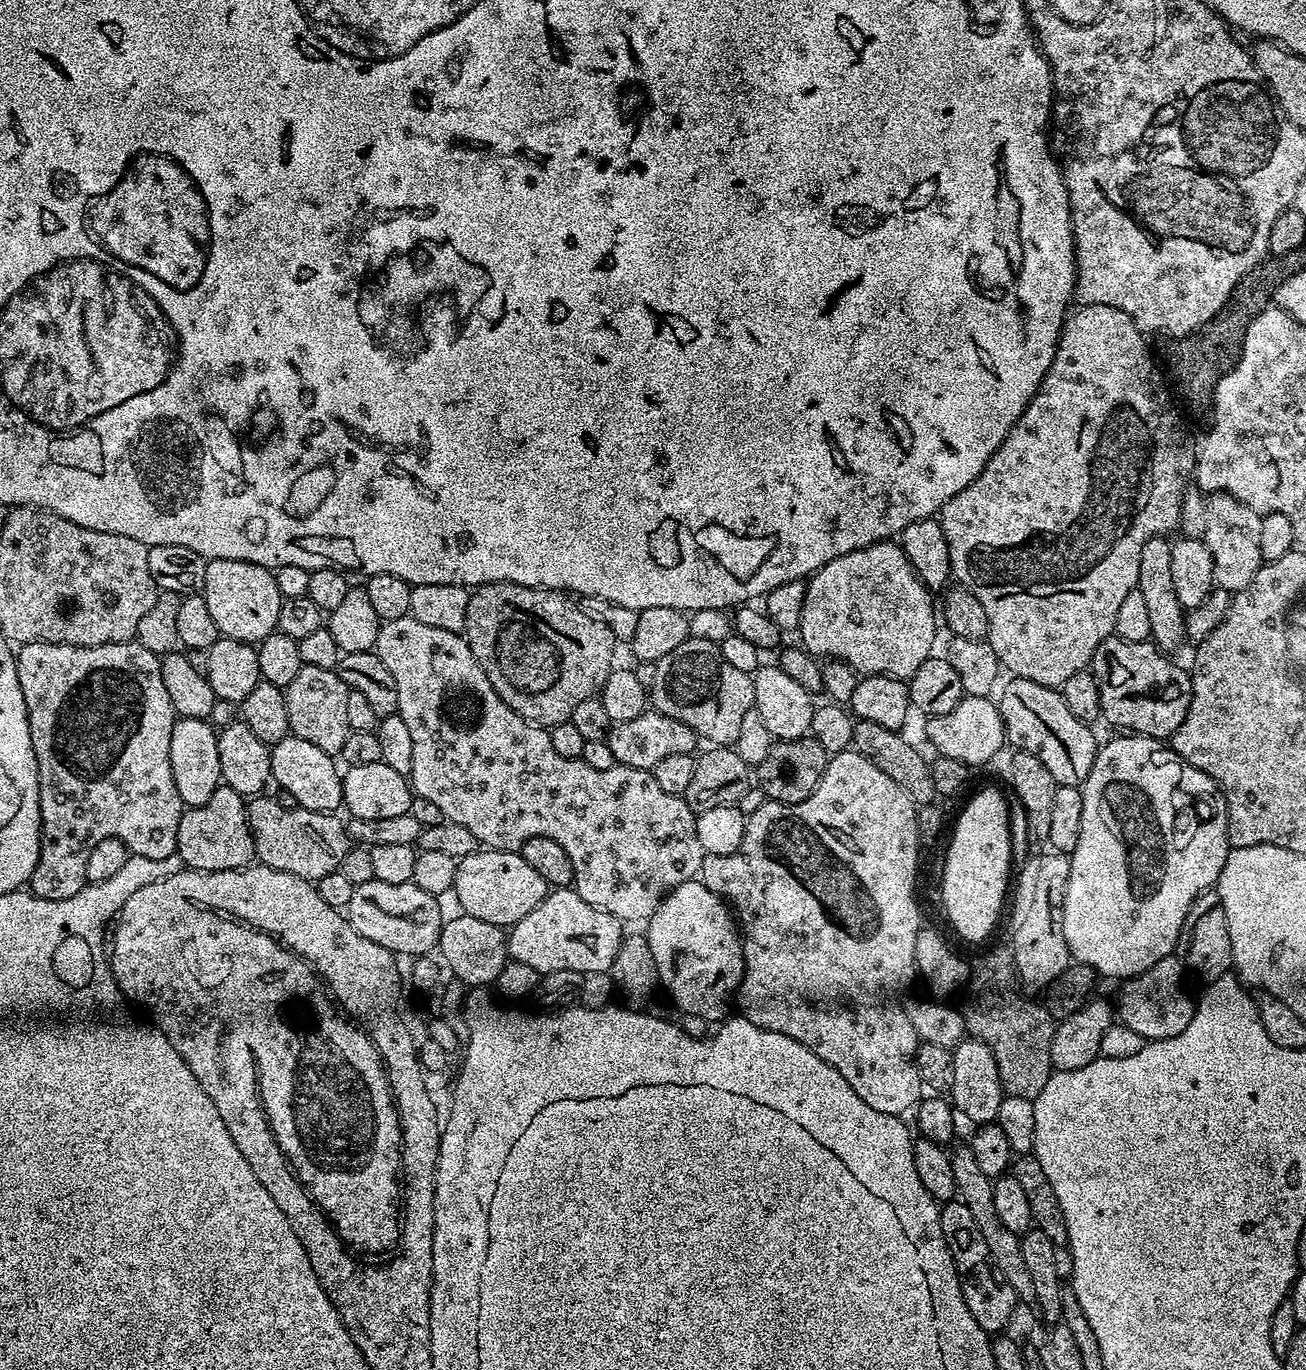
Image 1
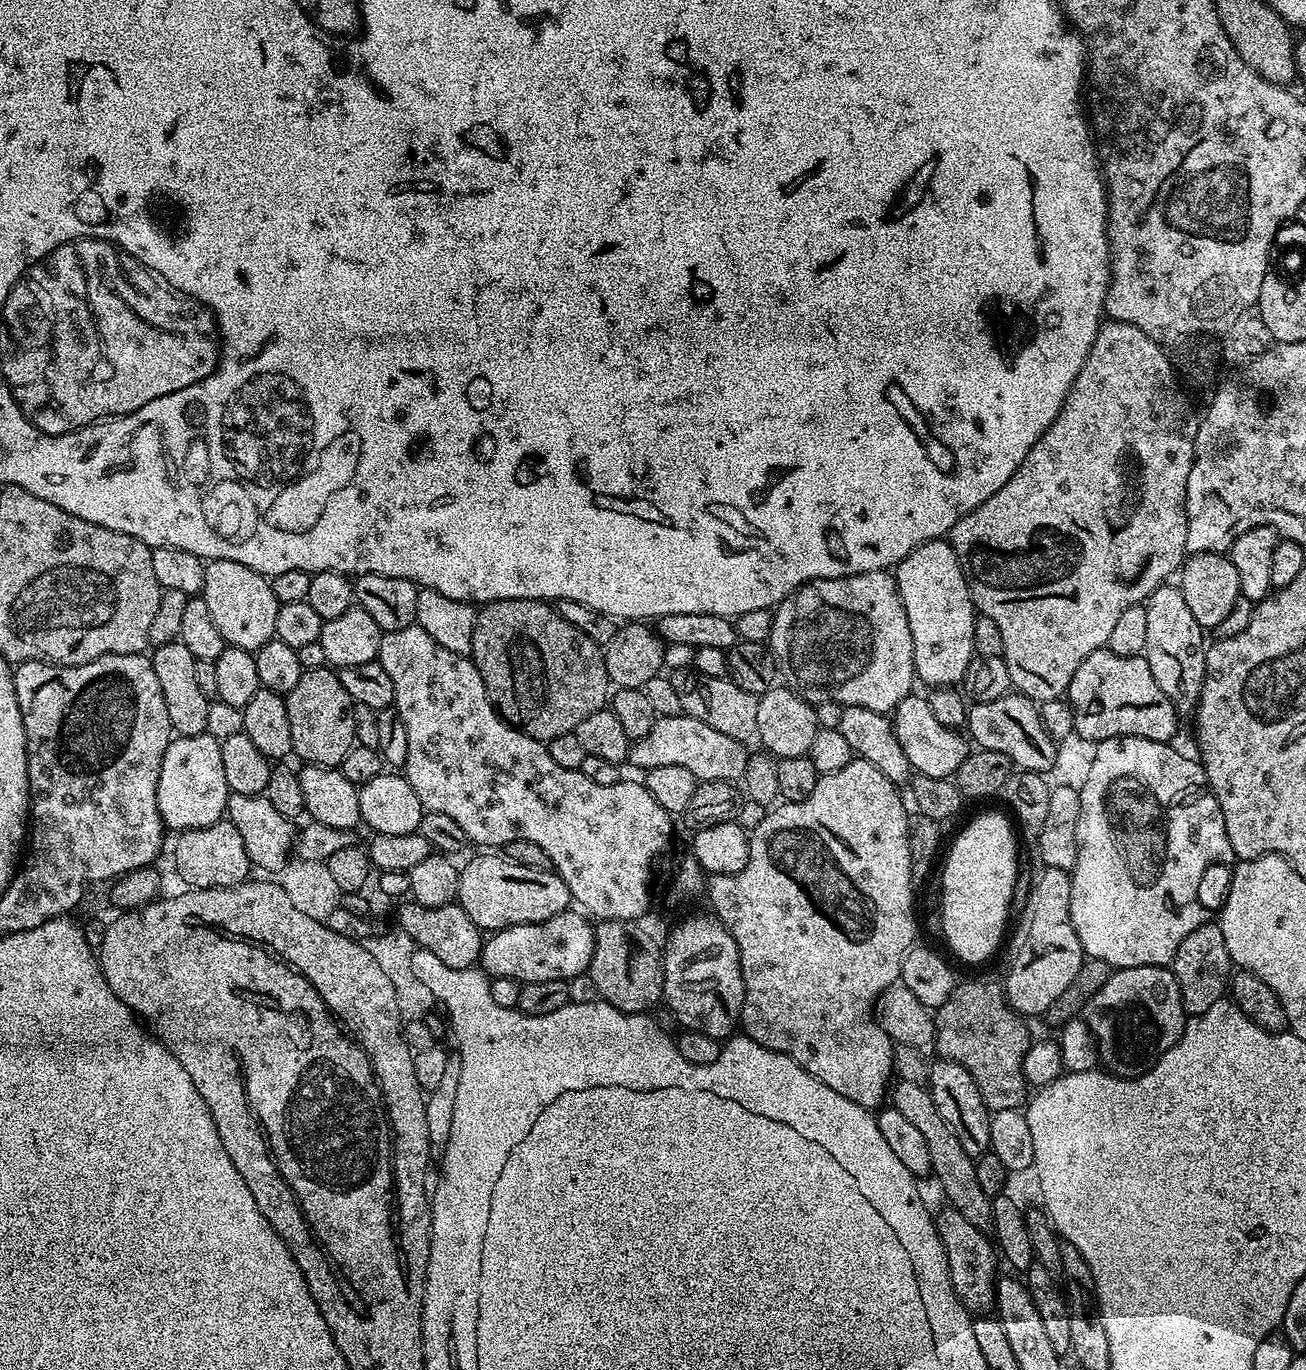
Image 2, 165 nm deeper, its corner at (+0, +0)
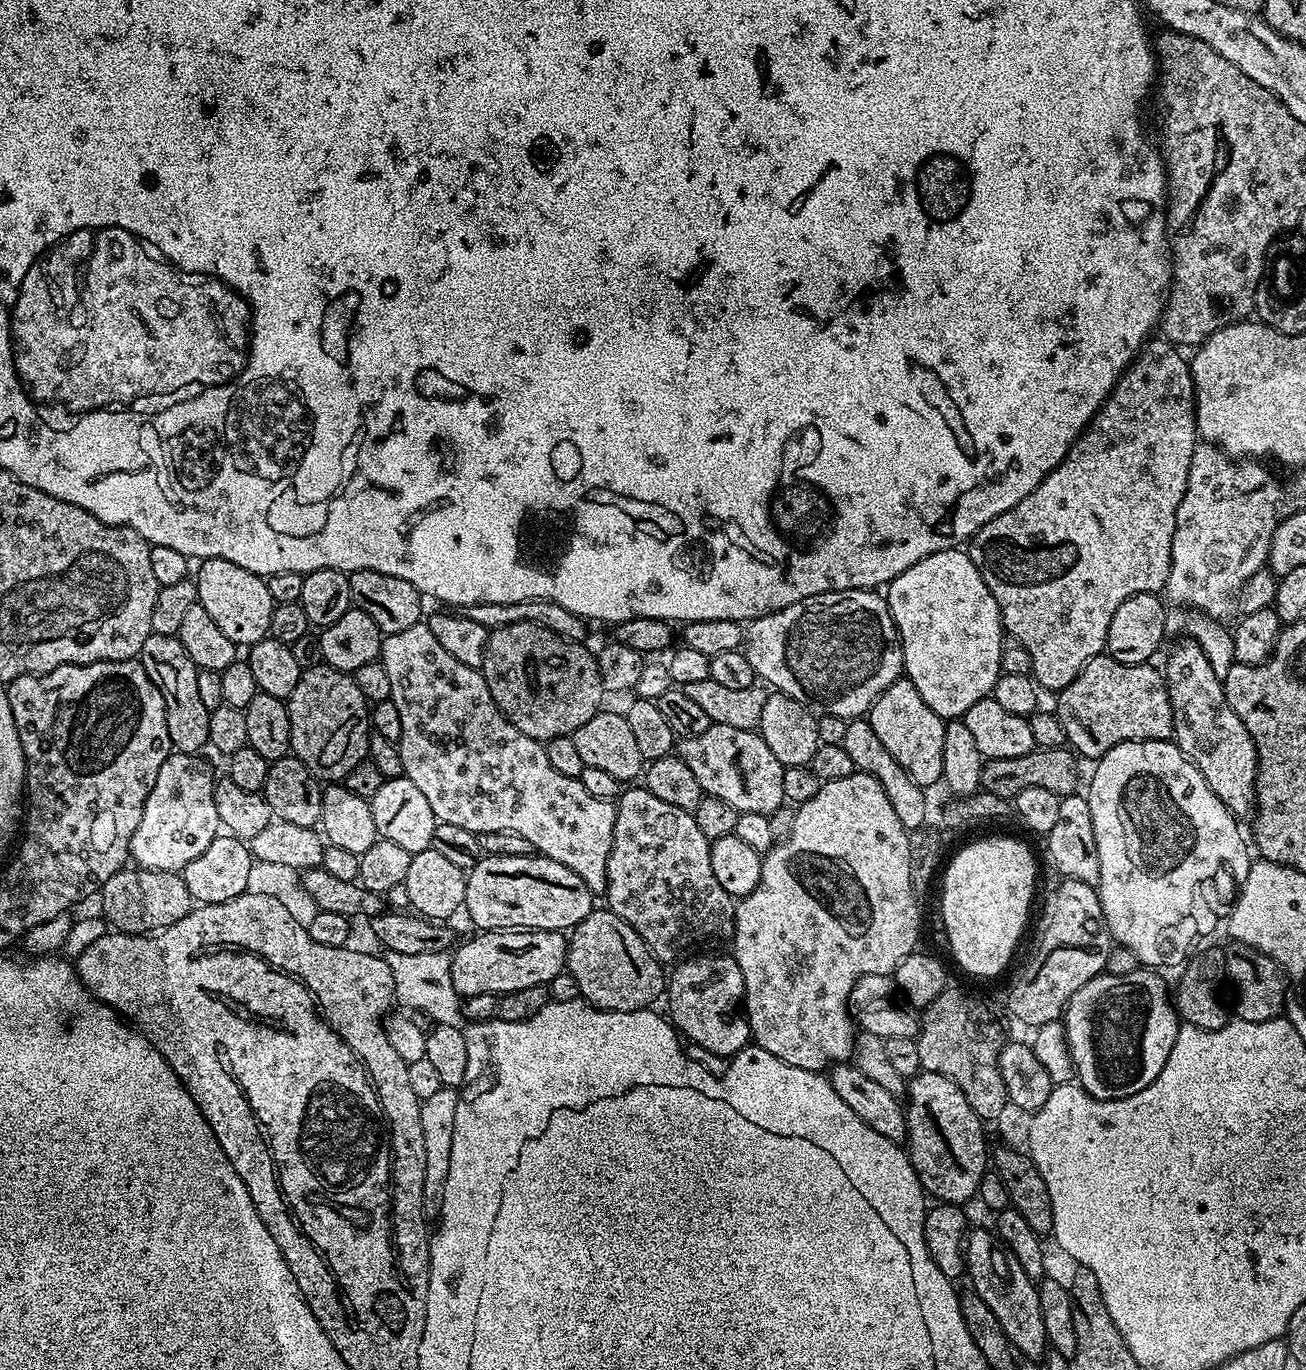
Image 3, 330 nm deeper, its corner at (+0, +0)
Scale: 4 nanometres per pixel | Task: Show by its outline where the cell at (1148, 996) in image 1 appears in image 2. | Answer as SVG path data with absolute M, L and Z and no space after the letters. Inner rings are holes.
M1143 964L1113 971L1106 986L1088 1001L1086 1019L1099 1059L1109 1064L1111 1075L1133 1080L1178 1042L1184 1033L1186 1013L1171 967Z

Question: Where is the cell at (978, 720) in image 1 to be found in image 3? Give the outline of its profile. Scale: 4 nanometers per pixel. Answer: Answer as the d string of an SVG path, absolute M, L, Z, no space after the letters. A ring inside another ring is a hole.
M907 678L895 680L872 703L866 719L874 726L874 734L882 741L882 746L892 755L892 758L902 766L902 770L914 783L921 786L941 783L942 770L942 738L944 737L945 721L941 720L926 702L922 702L922 694Z

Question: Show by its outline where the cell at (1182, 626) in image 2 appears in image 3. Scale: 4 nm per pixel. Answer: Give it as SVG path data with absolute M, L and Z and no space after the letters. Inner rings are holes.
M1191 638L1181 641L1169 654L1166 671L1174 743L1233 816L1251 817L1256 806L1256 747L1246 726L1242 726L1242 720L1226 702L1222 677L1214 674L1214 666L1210 666L1210 658L1206 658L1202 646Z

